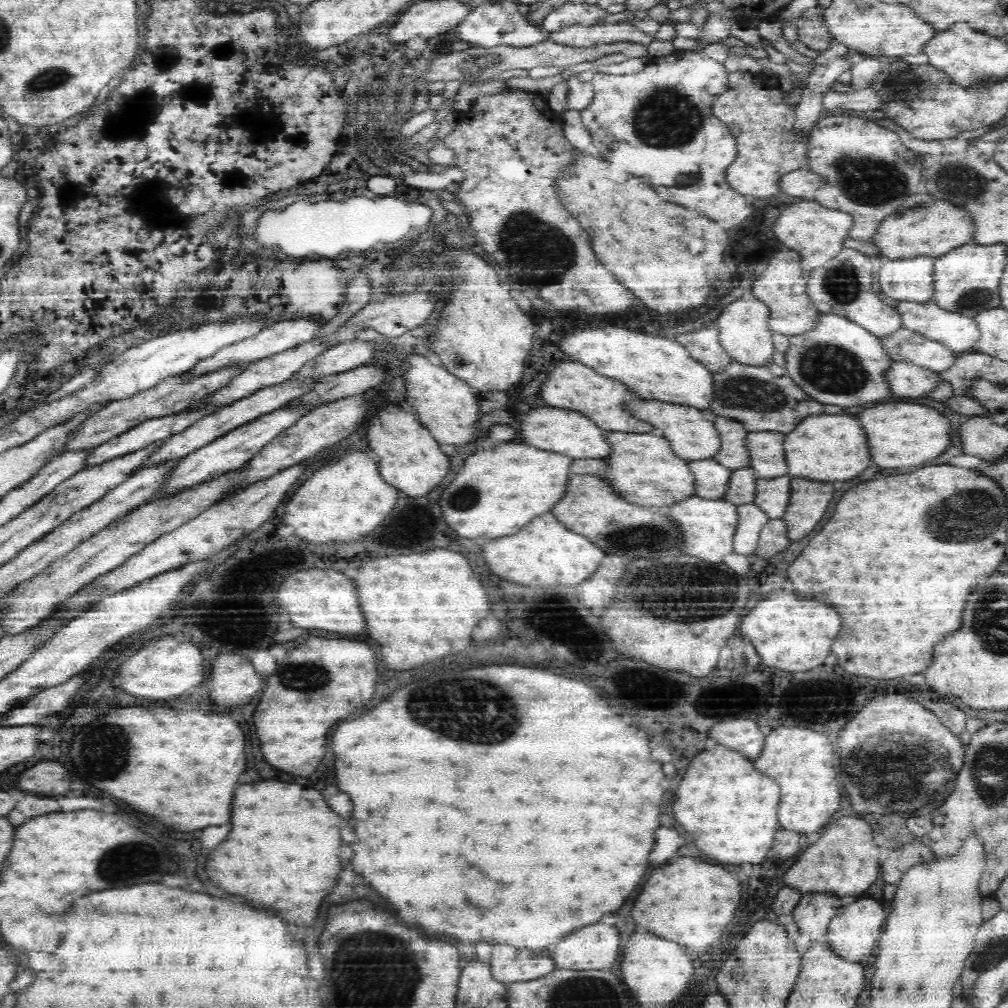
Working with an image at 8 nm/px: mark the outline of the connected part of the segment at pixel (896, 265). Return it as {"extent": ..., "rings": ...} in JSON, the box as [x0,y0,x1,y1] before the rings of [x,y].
{"extent":[875,257,933,303],"rings":[[[933,257],[882,258],[882,261],[882,267],[875,274],[875,282],[883,298],[892,303],[902,300],[924,303],[932,300]]]}

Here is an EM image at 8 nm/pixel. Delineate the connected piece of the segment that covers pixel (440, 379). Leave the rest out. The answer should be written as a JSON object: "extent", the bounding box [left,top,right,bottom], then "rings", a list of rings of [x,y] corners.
{"extent":[404,352,480,445],"rings":[[[410,352],[406,356],[404,364],[406,372],[404,384],[406,386],[405,398],[419,421],[429,430],[431,436],[439,444],[458,445],[466,443],[476,435],[476,420],[480,417],[478,405],[473,387],[465,380],[458,378],[455,374],[448,372],[442,365],[434,366],[428,358],[416,352]]]}

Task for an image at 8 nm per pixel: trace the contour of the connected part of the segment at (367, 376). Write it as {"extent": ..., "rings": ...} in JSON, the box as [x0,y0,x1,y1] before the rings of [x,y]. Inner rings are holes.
{"extent":[280,365,383,413],"rings":[[[363,365],[342,374],[325,376],[314,382],[308,392],[302,392],[300,396],[288,400],[284,406],[280,406],[280,409],[294,409],[308,413],[337,400],[366,393],[380,385],[383,379],[383,369],[376,369],[370,365]]]}

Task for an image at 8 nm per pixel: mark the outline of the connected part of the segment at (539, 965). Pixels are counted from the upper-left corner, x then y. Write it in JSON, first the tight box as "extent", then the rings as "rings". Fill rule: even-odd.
{"extent":[490,954,556,985],"rings":[[[518,954],[512,960],[492,964],[490,975],[496,981],[507,985],[514,982],[534,980],[534,978],[552,972],[556,967],[552,958],[548,958],[548,956],[538,956],[538,958],[526,958],[526,956],[528,954]]]}

